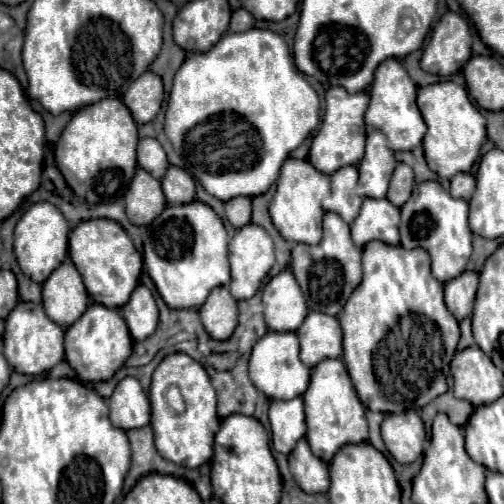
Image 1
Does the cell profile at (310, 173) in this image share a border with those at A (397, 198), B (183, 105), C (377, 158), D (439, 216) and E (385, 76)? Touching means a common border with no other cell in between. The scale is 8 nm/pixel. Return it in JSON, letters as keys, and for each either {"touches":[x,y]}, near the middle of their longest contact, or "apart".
{"A":"apart","B":{"touches":[280,169]},"C":"apart","D":"apart","E":"apart"}

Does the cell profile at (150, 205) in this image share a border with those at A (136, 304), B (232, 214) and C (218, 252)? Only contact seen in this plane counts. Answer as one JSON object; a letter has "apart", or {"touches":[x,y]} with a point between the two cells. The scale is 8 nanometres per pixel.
{"A":"apart","B":"apart","C":{"touches":[158,215]}}

